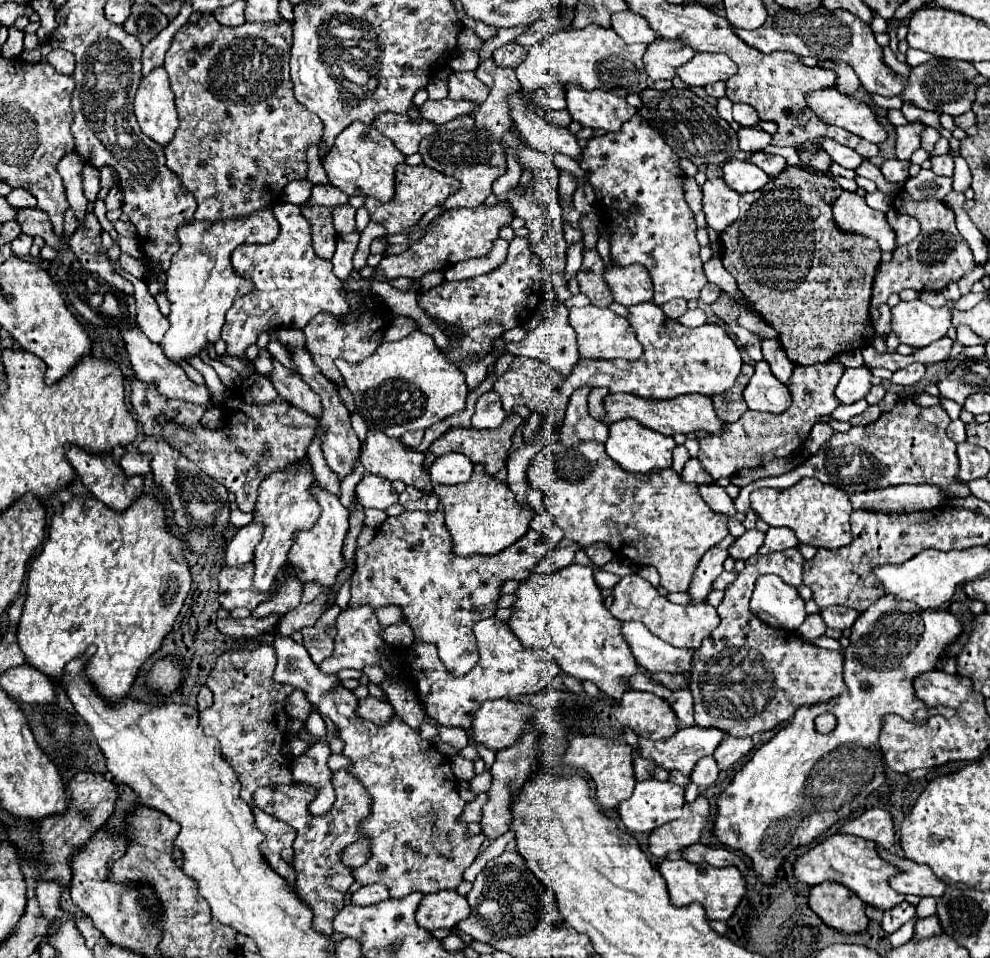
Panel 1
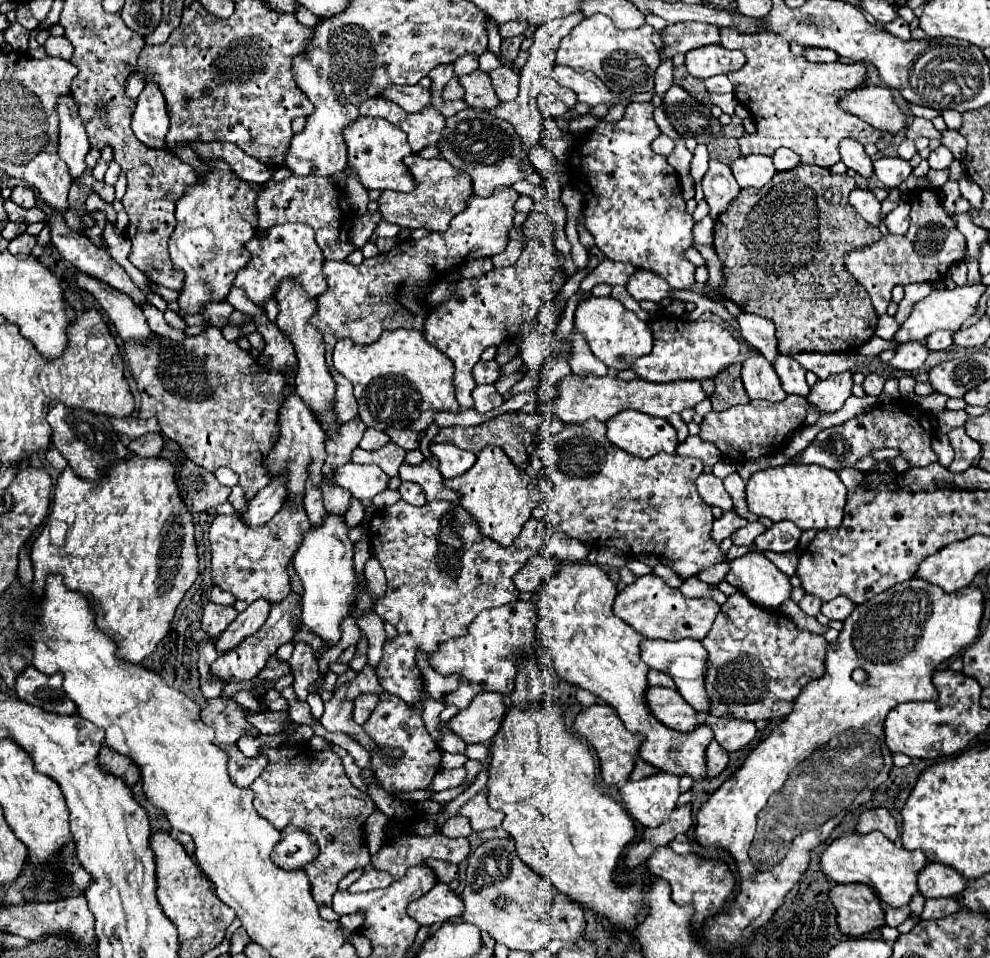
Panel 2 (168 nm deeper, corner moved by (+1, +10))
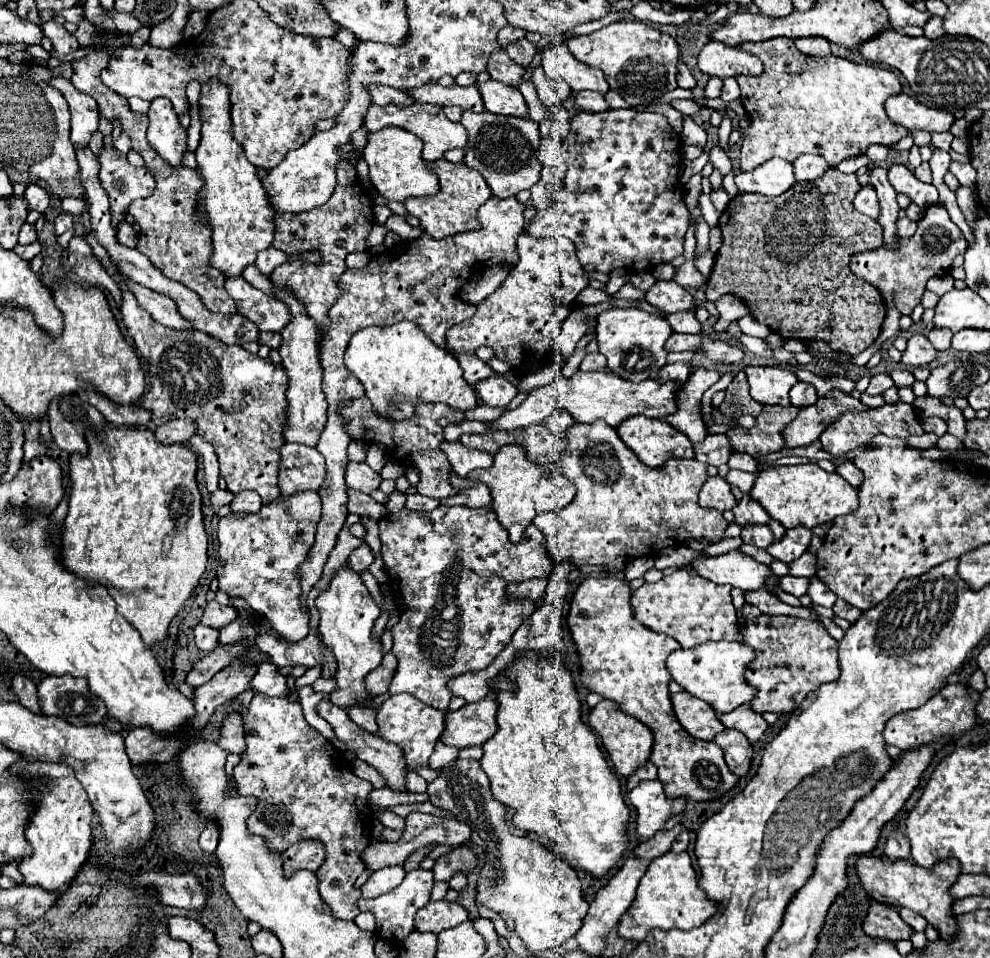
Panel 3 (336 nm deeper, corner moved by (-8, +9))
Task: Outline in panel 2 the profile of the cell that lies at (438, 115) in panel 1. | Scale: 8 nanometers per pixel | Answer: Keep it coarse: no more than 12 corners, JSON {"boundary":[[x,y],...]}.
{"boundary":[[387,86],[381,98],[405,112],[431,104],[431,92],[415,86]]}

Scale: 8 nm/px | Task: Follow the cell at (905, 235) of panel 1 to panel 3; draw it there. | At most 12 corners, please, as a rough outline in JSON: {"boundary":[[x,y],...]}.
{"boundary":[[908,217],[896,221],[900,237],[912,237],[916,223]]}

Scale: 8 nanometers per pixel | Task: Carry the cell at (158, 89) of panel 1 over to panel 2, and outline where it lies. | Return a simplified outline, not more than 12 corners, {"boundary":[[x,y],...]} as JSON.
{"boundary":[[151,82],[131,124],[137,140],[165,148],[169,130],[161,90]]}

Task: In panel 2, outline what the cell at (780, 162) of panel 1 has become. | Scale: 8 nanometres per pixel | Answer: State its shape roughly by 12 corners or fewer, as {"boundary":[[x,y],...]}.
{"boundary":[[781,148],[773,156],[779,172],[801,164],[793,150]]}

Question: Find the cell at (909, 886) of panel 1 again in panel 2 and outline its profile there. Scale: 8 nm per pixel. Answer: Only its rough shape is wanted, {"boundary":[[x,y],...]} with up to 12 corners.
{"boundary":[[929,864],[919,874],[925,898],[959,896],[967,886],[955,868]]}

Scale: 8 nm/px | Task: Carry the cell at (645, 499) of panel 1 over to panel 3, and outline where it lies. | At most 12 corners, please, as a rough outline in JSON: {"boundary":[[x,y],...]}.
{"boundary":[[606,421],[574,423],[574,501],[532,523],[556,563],[614,571],[726,519],[708,465],[646,467]]}

